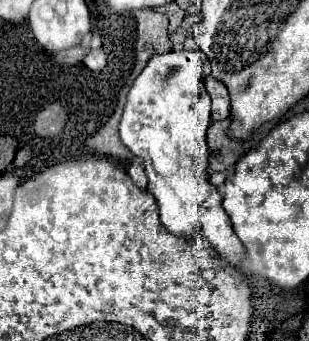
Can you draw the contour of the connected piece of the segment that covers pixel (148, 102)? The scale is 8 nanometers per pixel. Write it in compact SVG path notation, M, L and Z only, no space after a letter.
M173 50L167 54L155 54L143 72L137 76L133 82L129 94L127 94L127 104L125 112L119 124L119 136L121 142L137 156L143 160L149 186L147 192L151 192L159 204L161 210L161 222L167 230L173 234L183 234L191 236L193 232L203 234L213 248L219 252L221 258L229 260L235 268L239 268L243 274L249 274L241 268L241 258L245 254L245 248L241 240L235 236L229 218L221 206L221 194L219 190L209 184L207 180L207 142L205 142L205 132L211 124L211 98L203 86L203 74L201 74L201 58L199 52L195 50Z

